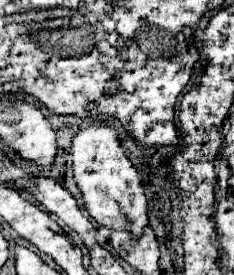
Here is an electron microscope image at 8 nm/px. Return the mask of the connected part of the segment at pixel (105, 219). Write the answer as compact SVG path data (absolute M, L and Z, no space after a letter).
M100 123L78 131L72 141L72 169L78 189L84 197L84 207L98 225L108 229L124 229L132 239L138 239L144 233L144 229L150 225L146 213L146 195L136 169L118 141L116 129Z

